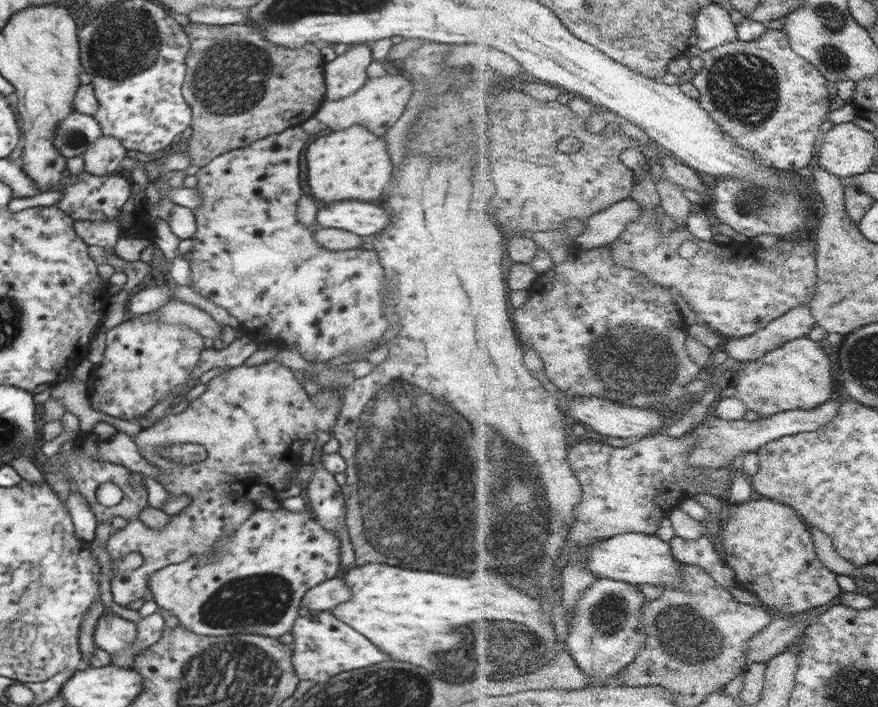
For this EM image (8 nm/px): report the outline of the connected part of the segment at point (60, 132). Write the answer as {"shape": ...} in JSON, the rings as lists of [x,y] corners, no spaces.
{"shape":[[[74,110],[57,124],[53,146],[66,158],[80,156],[102,136],[100,125],[93,116]]]}

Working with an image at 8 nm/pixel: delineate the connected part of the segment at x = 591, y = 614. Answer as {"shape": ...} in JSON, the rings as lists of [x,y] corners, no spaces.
{"shape":[[[598,578],[580,599],[572,622],[572,632],[567,641],[573,657],[592,677],[593,683],[590,687],[596,686],[596,682],[605,681],[610,676],[618,674],[623,668],[630,666],[647,648],[649,632],[645,629],[643,616],[644,605],[648,601],[639,585],[613,578]]]}

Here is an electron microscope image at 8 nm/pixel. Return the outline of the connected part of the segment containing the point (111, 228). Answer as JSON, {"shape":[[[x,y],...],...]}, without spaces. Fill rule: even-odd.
{"shape":[[[120,215],[113,220],[76,220],[74,229],[88,246],[99,246],[116,255],[115,246],[120,240]]]}

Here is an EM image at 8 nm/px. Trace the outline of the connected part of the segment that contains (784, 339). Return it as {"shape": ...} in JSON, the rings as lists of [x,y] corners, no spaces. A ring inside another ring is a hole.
{"shape":[[[804,304],[771,322],[764,330],[756,334],[742,338],[726,338],[728,342],[726,351],[728,356],[738,361],[752,363],[791,340],[808,337],[816,324],[818,322],[812,312],[811,304]]]}

